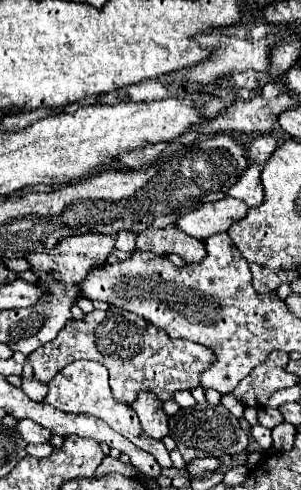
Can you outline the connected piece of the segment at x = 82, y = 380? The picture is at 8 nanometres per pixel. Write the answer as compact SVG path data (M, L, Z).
M74 361L70 365L66 365L50 381L50 391L44 397L44 403L52 405L52 407L56 407L60 411L68 411L68 413L94 415L94 417L106 421L114 431L118 431L120 435L130 439L134 445L138 445L144 451L152 453L156 457L156 461L164 469L172 467L172 459L170 459L170 453L164 447L164 443L162 441L154 441L154 439L144 435L144 431L140 427L140 421L138 421L138 415L134 413L134 409L130 405L122 405L122 403L114 401L114 397L110 393L110 385L108 385L108 371L106 371L106 367L102 363L96 363L96 361Z

